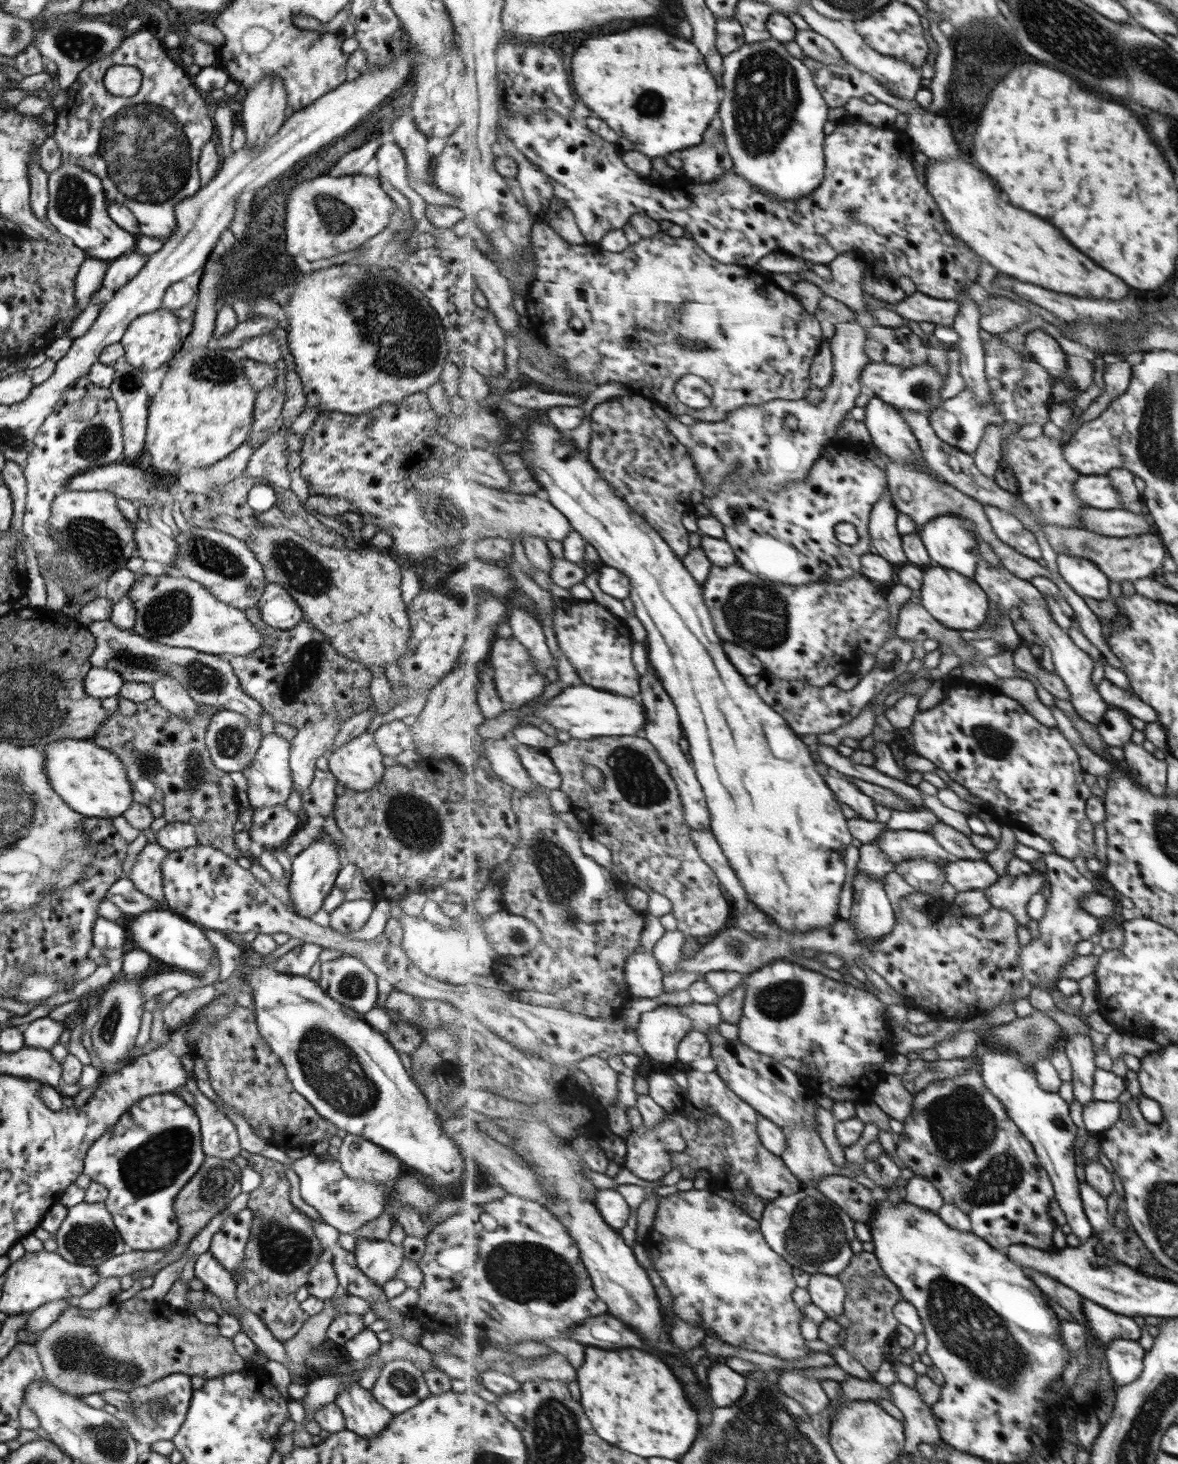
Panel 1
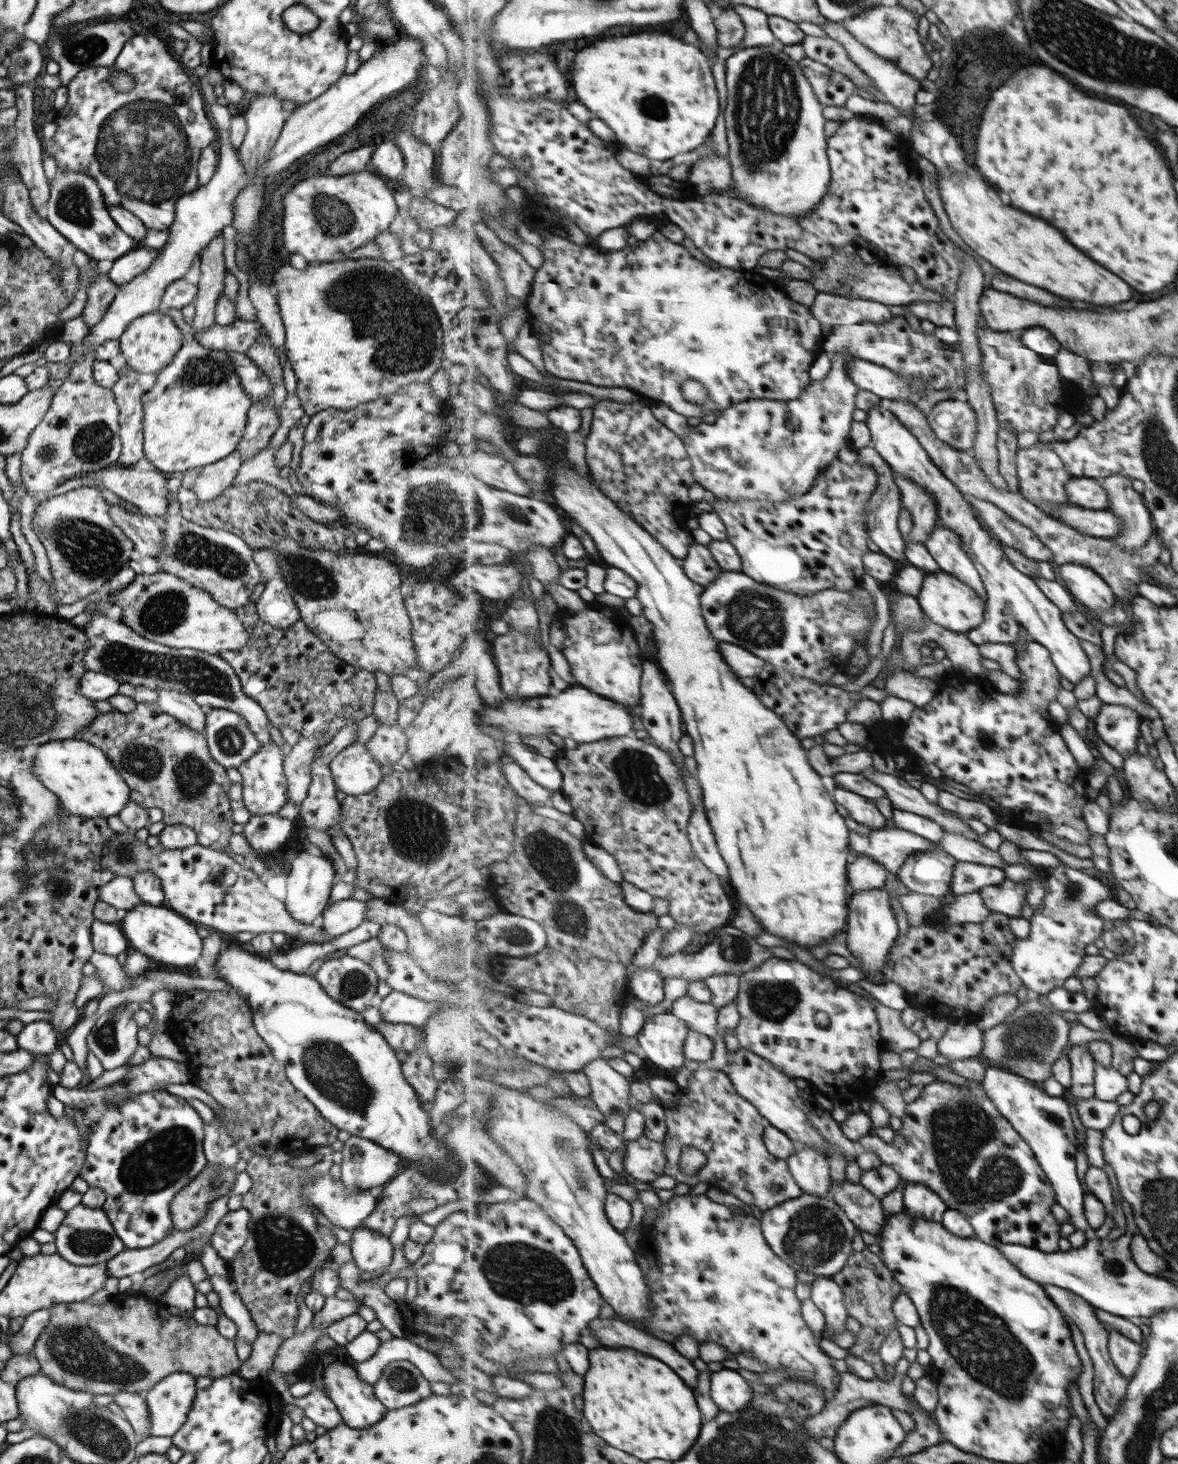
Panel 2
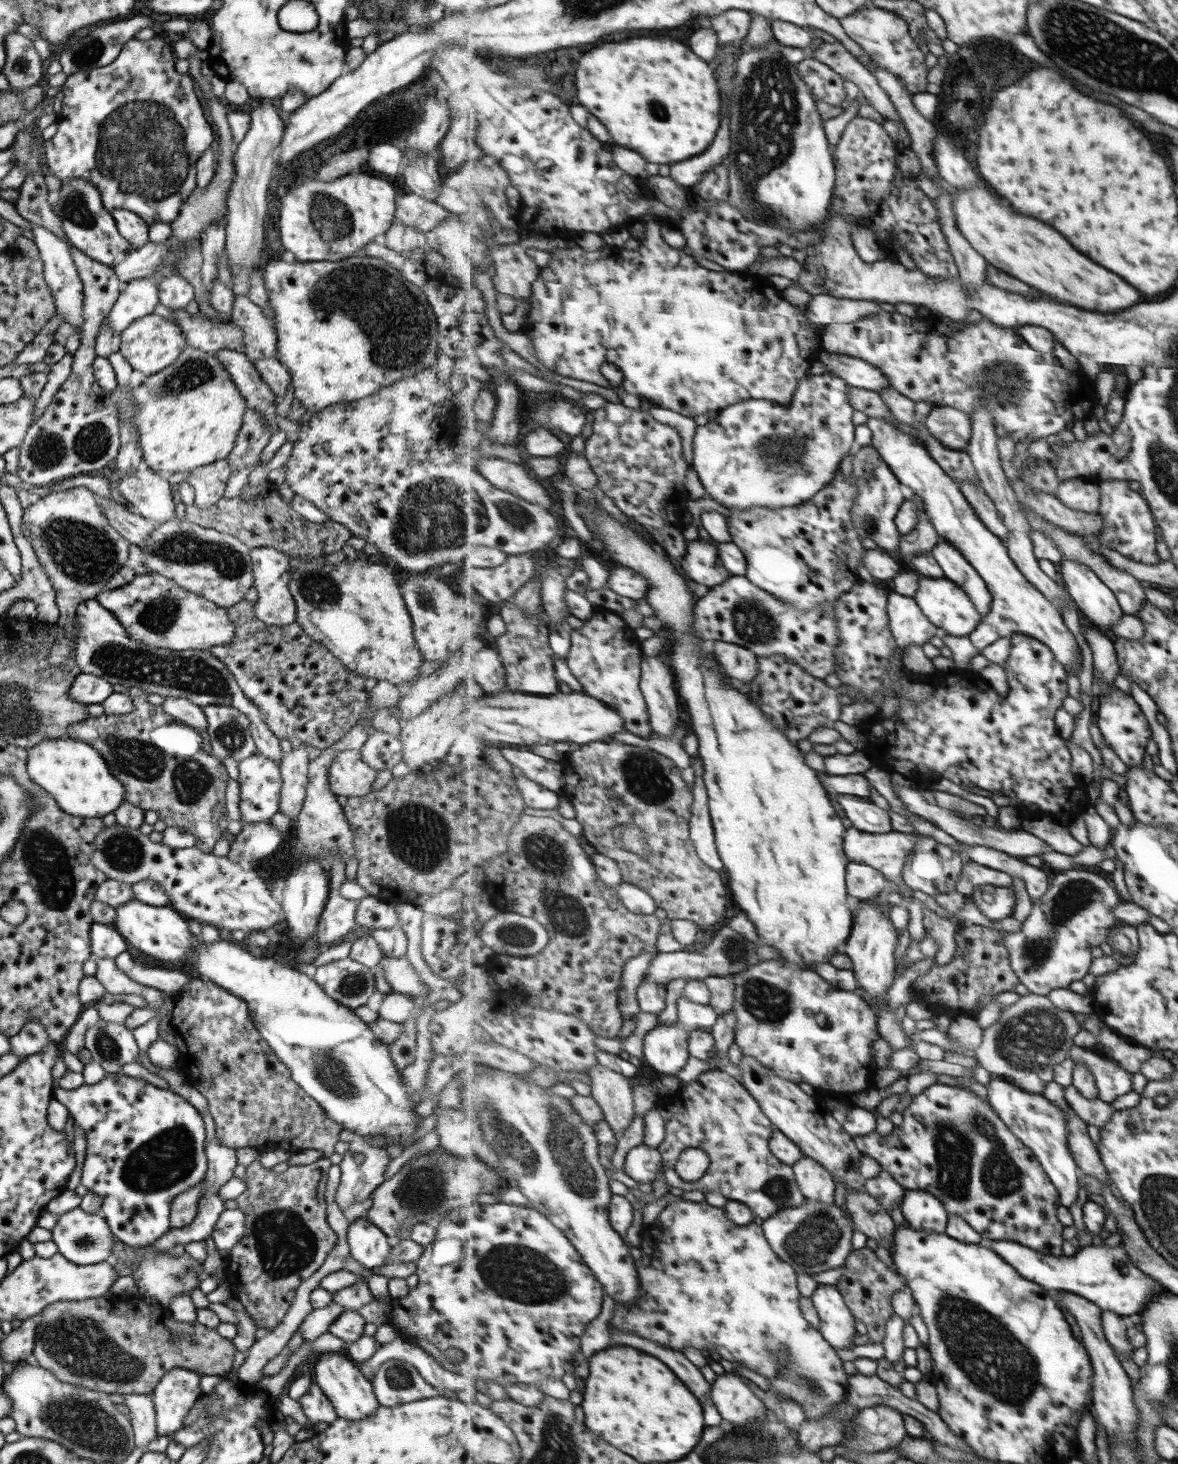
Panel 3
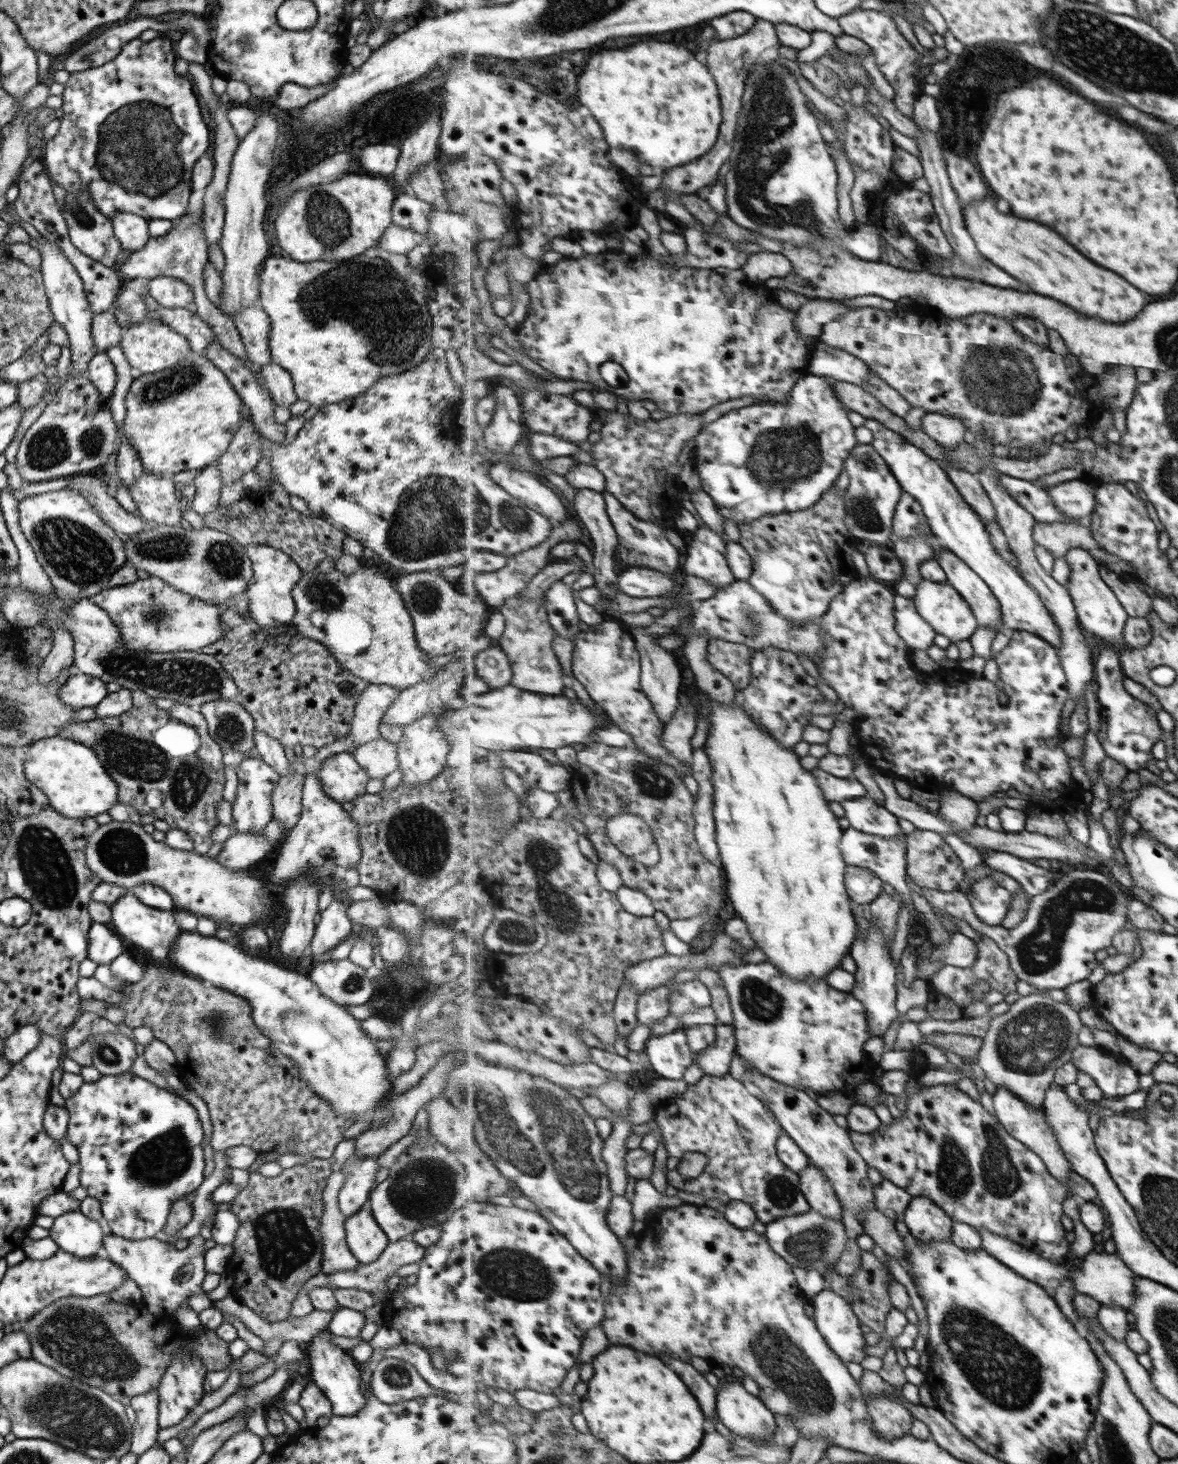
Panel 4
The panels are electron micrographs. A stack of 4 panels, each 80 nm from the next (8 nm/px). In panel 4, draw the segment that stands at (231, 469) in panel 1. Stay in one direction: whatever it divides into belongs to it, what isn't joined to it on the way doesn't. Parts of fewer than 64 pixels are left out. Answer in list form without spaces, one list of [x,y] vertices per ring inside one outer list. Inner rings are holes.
[[[216,466],[200,469],[191,482],[189,507],[200,516],[209,514],[218,507],[219,490],[221,490],[221,477]]]

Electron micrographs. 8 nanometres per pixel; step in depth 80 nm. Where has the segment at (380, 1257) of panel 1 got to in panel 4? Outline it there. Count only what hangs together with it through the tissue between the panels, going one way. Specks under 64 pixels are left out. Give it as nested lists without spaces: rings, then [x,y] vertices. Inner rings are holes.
[[[363,1208],[345,1217],[344,1234],[350,1253],[363,1264],[373,1262],[388,1244],[370,1212]]]

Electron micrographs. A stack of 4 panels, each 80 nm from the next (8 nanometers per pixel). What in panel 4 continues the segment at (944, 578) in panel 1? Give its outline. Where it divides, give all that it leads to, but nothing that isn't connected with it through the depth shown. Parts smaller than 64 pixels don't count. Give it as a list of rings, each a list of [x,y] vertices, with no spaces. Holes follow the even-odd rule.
[[[924,580],[917,585],[916,602],[919,614],[936,630],[938,634],[947,636],[953,643],[960,640],[970,640],[973,633],[979,628],[976,616],[964,596],[951,584]]]

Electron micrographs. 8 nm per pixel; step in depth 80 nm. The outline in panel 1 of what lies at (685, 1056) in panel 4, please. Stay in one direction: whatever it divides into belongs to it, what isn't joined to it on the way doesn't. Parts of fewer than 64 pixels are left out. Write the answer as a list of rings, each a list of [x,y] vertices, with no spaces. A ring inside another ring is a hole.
[[[662,1004],[641,1014],[636,1031],[644,1052],[656,1062],[669,1065],[680,1060],[678,1055],[680,1044],[693,1029],[693,1021],[680,1011],[680,1007]]]

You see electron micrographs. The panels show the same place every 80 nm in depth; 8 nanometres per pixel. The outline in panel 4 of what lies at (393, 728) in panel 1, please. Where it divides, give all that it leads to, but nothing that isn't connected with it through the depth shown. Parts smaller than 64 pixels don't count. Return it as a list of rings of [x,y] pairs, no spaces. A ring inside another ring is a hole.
[[[380,737],[357,747],[352,754],[369,779],[383,779],[398,768],[397,746]]]

